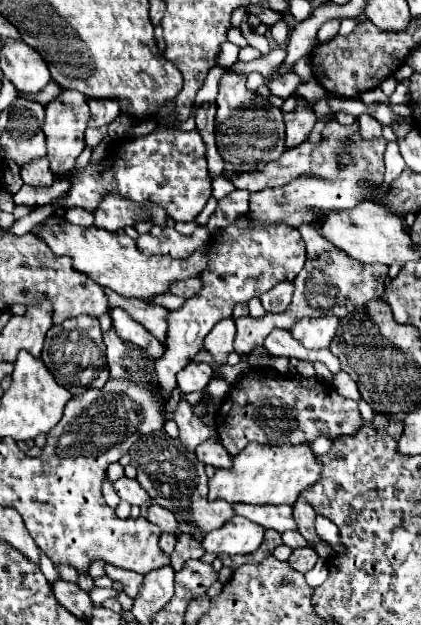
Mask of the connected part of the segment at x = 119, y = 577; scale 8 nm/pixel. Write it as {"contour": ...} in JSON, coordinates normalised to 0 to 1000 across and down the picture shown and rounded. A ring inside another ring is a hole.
{"contour":[[[252,904],[247,907],[247,917],[266,926],[266,930],[285,930],[295,936],[295,946],[318,958],[328,952],[328,942],[337,936],[337,926],[333,917],[314,917],[314,914],[299,914],[299,910],[285,910],[285,907],[271,907],[271,904]]]}

